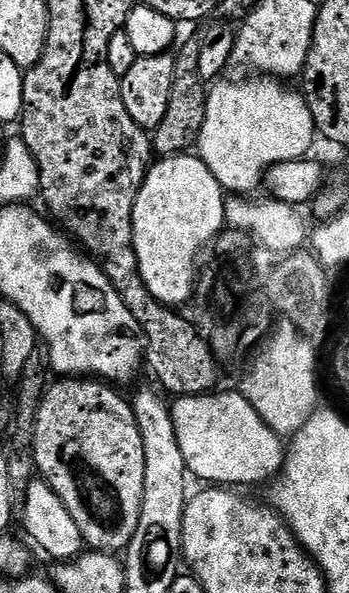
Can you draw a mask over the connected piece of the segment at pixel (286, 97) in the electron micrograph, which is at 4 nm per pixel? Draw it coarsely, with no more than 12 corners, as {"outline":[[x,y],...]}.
{"outline":[[265,75],[207,92],[197,152],[223,190],[250,195],[306,157],[301,92]]}

